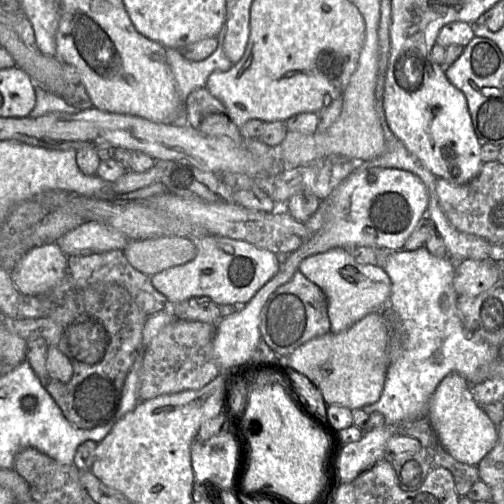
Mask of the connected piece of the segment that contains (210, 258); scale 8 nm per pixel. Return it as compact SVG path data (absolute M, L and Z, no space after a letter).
M207 235L198 237L193 242L196 245L197 254L192 261L151 276L152 285L166 297L170 305L183 302L193 297L207 297L219 306L247 304L279 270L279 262L276 254L244 241L216 235Z

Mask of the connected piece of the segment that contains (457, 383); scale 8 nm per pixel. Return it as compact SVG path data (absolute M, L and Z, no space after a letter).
M450 373L440 382L431 397L427 418L444 449L464 464L477 466L499 442L498 428L475 400L470 384L458 373Z

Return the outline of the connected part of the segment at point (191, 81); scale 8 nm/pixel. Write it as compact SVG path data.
M226 23L216 36L217 47L215 51L201 61L186 59L179 49L166 49L167 62L172 71L178 93L184 102L192 91L206 86L207 79L213 71L227 71L232 67L233 64L223 49L225 34Z

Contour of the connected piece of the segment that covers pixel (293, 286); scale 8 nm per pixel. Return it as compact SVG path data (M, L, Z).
M300 271L280 286L267 300L259 323L261 338L280 357L287 357L307 341L331 332L324 292Z

